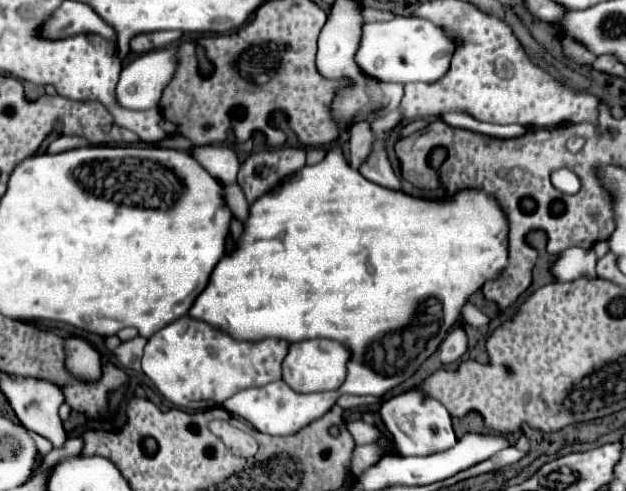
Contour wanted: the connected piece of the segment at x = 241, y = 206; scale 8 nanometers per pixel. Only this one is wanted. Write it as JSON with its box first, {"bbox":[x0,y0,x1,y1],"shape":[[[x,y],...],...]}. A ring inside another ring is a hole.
{"bbox":[222,183,248,221],"shape":[[[232,183],[232,185],[222,185],[224,187],[224,201],[226,205],[230,207],[230,211],[240,219],[244,221],[246,215],[248,215],[248,203],[244,199],[244,193],[240,189],[238,183]]]}

